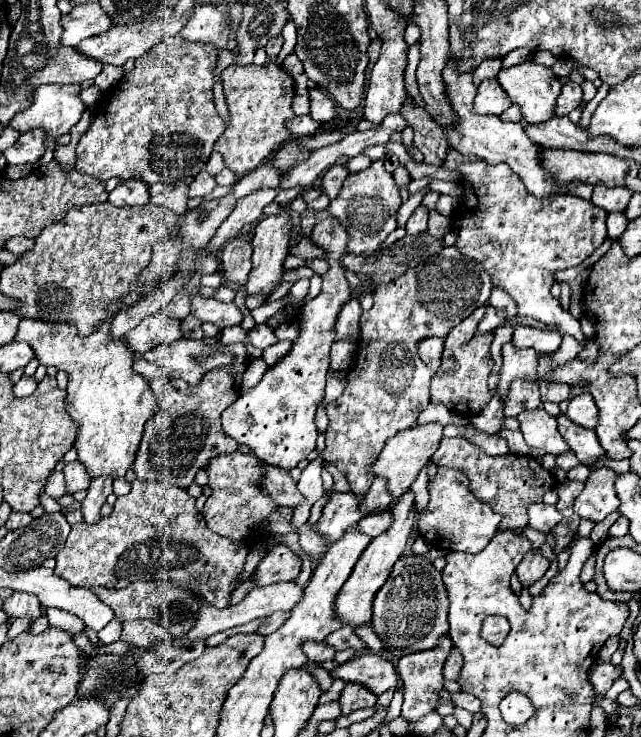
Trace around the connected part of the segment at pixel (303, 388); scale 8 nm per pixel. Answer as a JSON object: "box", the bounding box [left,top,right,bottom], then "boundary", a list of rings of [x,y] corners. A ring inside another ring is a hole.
{"box":[221,219,351,471],"boundary":[[[325,219],[319,227],[315,227],[313,243],[329,253],[327,263],[331,267],[323,275],[321,295],[309,301],[299,313],[301,333],[293,343],[291,353],[275,367],[267,369],[257,387],[243,389],[239,399],[221,415],[221,427],[227,435],[231,435],[239,445],[247,445],[259,461],[287,471],[297,467],[297,463],[307,459],[307,455],[315,449],[315,411],[325,393],[335,319],[347,297],[351,297],[351,287],[343,277],[345,269],[339,263],[341,255],[345,255],[343,247],[347,247],[347,231],[343,231],[335,219]]]}

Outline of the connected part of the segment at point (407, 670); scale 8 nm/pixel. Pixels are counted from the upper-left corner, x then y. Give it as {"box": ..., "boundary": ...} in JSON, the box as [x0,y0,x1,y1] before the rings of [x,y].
{"box":[397,635,453,721],"boundary":[[[443,635],[433,649],[405,655],[405,657],[401,657],[401,661],[397,663],[397,671],[399,671],[399,677],[401,677],[401,681],[403,681],[403,717],[405,717],[407,721],[417,721],[417,719],[421,719],[423,715],[427,715],[427,713],[431,713],[431,711],[437,709],[439,691],[443,689],[441,669],[443,669],[443,663],[445,663],[445,659],[447,659],[447,651],[451,649],[451,645],[453,645],[453,643],[451,643],[449,635]]]}

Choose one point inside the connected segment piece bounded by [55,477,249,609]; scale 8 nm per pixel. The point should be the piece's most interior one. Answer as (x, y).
(155, 533)

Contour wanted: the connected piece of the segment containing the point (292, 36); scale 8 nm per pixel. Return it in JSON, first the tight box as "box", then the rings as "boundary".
{"box":[276,23,297,65],"boundary":[[[287,23],[287,25],[283,27],[283,39],[285,39],[285,43],[283,43],[283,49],[281,49],[281,53],[279,53],[276,60],[279,65],[281,65],[285,57],[291,55],[293,49],[295,49],[297,33],[295,33],[295,25],[293,25],[293,23]]]}

